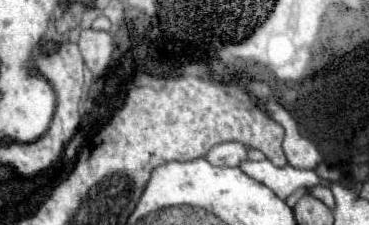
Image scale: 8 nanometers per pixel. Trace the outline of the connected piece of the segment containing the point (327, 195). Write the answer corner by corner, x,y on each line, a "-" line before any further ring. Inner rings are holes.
318,184
318,186
312,186
312,188
308,188
308,190
310,190
310,194
312,194
312,196
316,196
318,200
322,200
326,206
334,208
334,196
332,196
332,192
328,190
328,186

